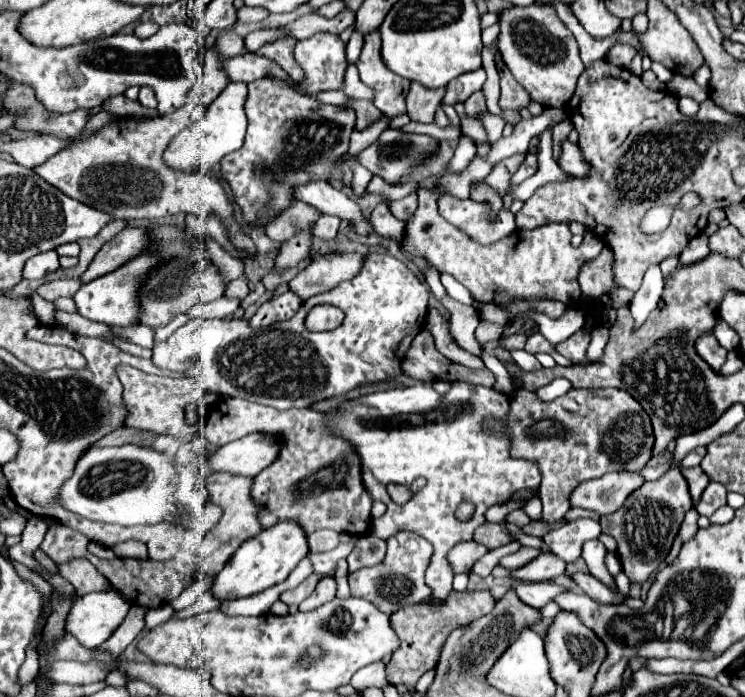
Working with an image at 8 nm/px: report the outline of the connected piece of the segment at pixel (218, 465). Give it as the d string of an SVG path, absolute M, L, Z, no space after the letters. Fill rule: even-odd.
M266 433L246 435L238 441L232 441L210 455L210 459L200 467L202 475L214 471L228 471L234 475L254 477L266 469L280 455L280 441Z

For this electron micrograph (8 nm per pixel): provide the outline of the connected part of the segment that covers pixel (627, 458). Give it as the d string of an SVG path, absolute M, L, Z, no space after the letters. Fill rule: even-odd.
M520 389L512 395L508 413L512 435L512 457L526 457L540 465L542 519L554 523L570 509L570 493L588 479L610 471L640 471L652 457L654 433L648 413L622 389L570 389L550 403L540 401L532 391Z

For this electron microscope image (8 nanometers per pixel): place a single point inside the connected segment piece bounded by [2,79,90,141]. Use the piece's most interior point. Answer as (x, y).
(32, 116)

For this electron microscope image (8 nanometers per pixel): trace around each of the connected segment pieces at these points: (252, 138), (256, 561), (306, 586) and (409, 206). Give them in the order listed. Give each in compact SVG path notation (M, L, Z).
M262 77L248 83L246 117L248 131L244 145L220 161L220 171L230 183L248 223L264 227L268 219L290 207L292 183L340 177L338 171L332 171L332 165L348 151L350 133L354 131L352 109L322 105L314 97L304 97L288 89L280 81Z
M280 521L262 529L256 537L244 541L230 557L226 567L214 577L212 593L218 599L238 599L260 593L276 583L282 583L288 573L308 555L308 539L298 521Z
M312 573L308 579L304 579L296 589L290 589L290 591L286 591L286 593L282 593L282 597L280 597L280 601L284 601L286 605L292 605L292 603L302 603L314 589L316 589L316 583L320 581L322 577L320 575L316 575L316 573Z
M410 193L404 199L393 200L390 203L390 212L398 219L407 221L418 207L417 193Z

